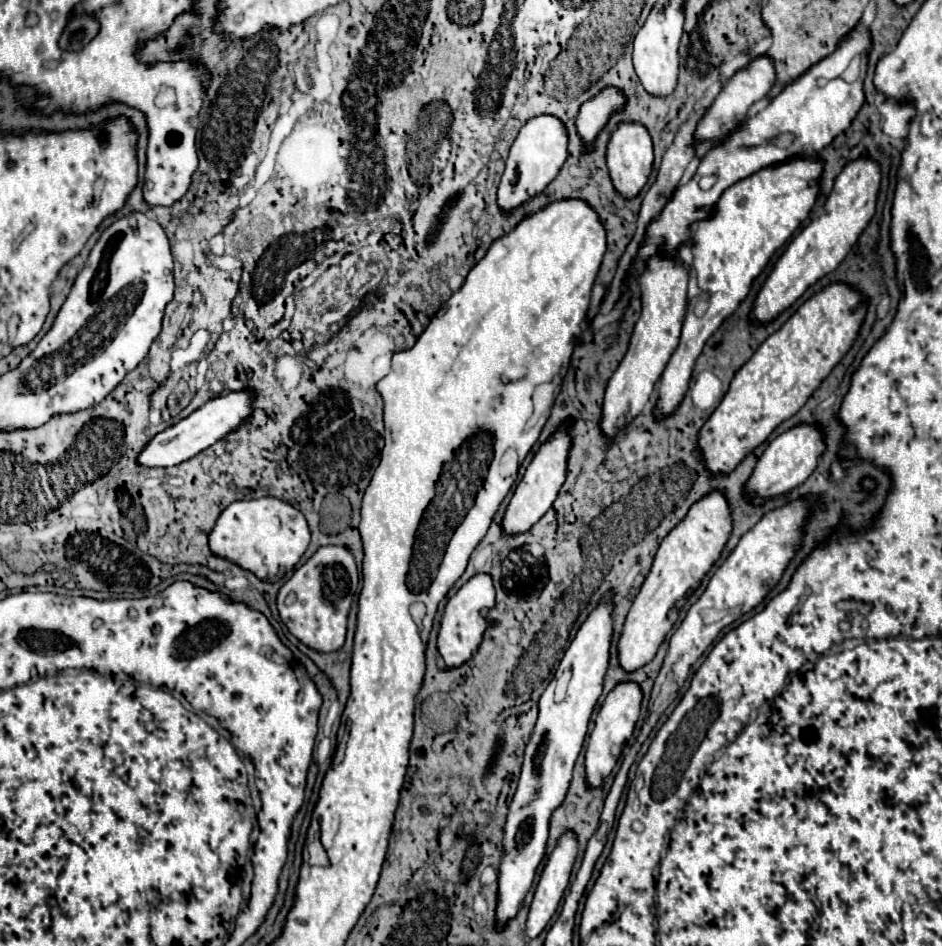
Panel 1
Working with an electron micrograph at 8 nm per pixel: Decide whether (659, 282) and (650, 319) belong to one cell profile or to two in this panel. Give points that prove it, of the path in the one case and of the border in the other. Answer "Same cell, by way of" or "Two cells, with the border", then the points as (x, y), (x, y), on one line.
Same cell, by way of (655, 313)

